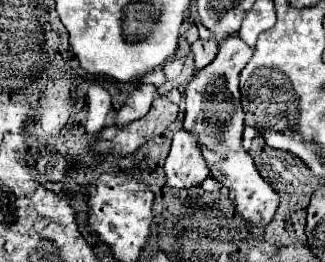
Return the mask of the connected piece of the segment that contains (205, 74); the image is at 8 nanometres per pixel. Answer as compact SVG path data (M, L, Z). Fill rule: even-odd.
M233 34L219 42L219 52L211 64L199 70L193 80L185 88L185 124L189 132L199 136L203 158L211 174L229 188L231 198L235 200L237 210L241 216L251 222L255 228L251 232L261 236L263 226L273 218L279 198L275 190L259 176L251 156L241 148L241 134L243 134L243 108L241 108L241 94L239 94L239 74L251 60L253 50Z

